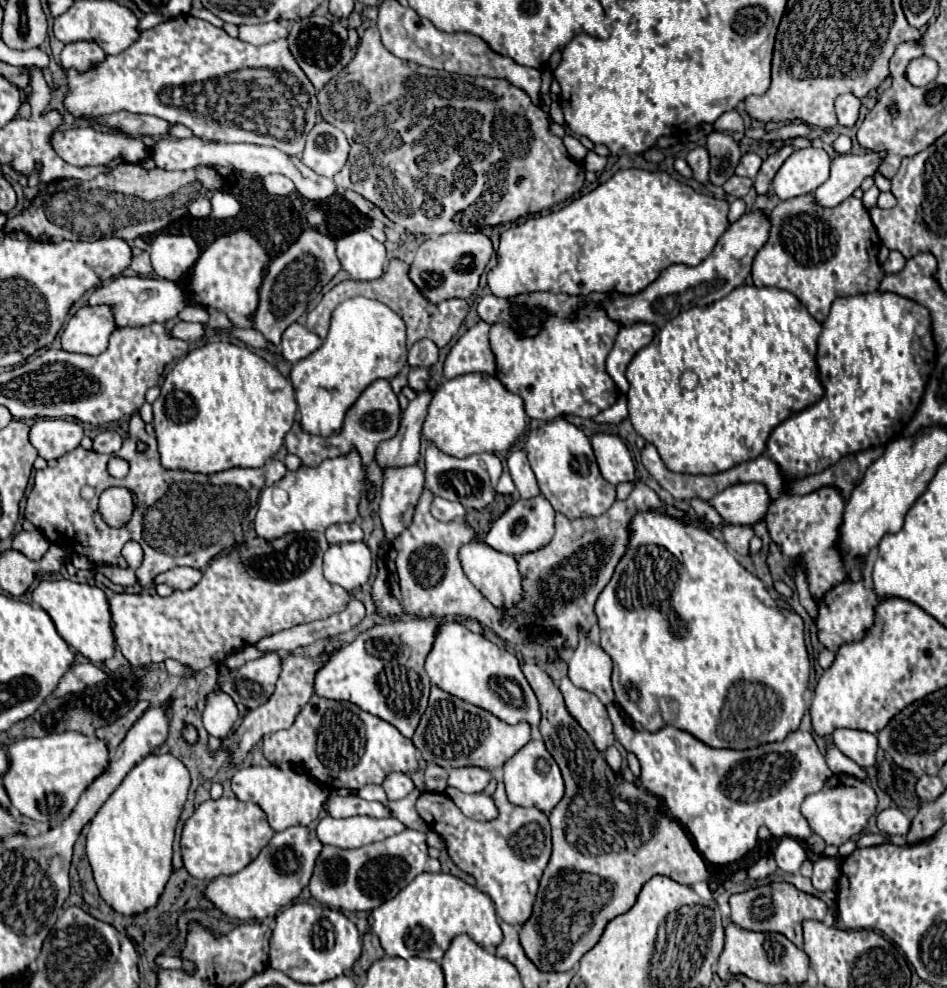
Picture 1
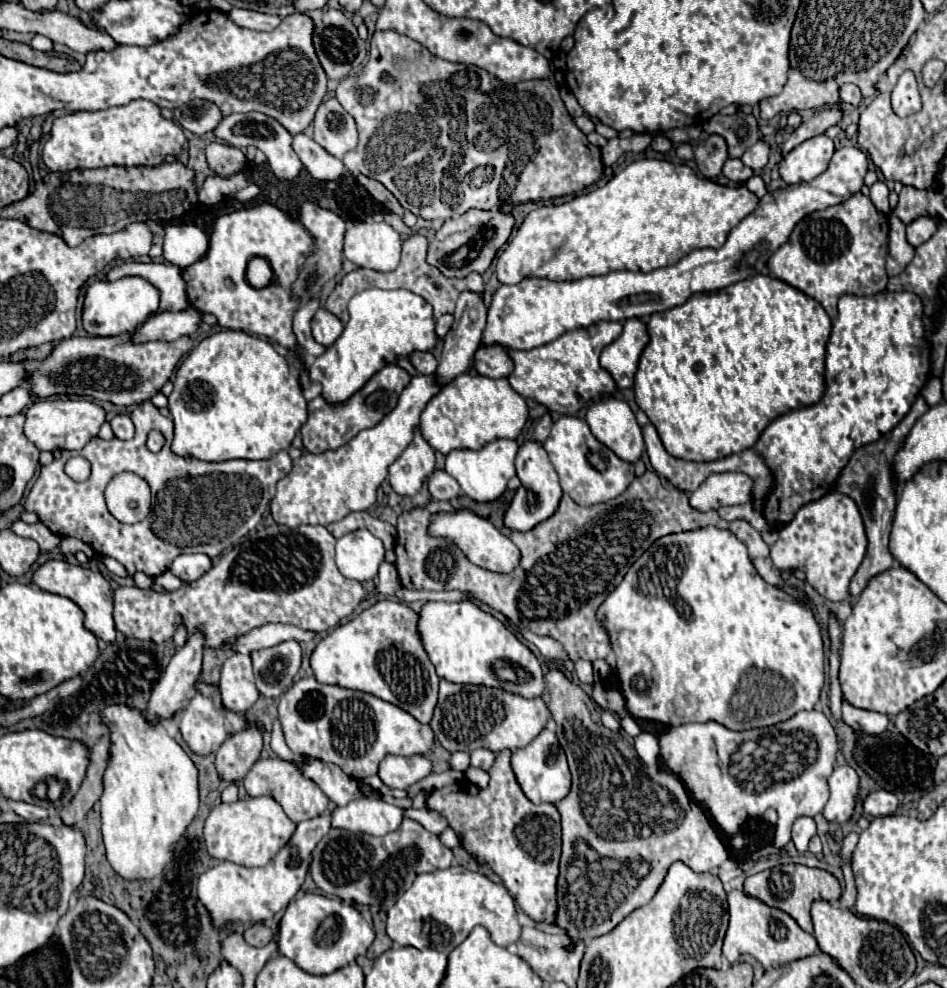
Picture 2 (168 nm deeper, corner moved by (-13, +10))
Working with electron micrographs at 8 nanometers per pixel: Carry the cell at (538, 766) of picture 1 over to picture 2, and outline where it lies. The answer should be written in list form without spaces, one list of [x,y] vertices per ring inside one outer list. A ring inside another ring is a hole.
[[[543,729],[527,747],[517,749],[511,757],[511,767],[513,767],[513,773],[515,773],[517,783],[521,785],[523,793],[533,803],[545,803],[545,801],[557,803],[571,789],[571,773],[569,773],[569,767],[567,767],[565,751],[557,741],[555,731]]]

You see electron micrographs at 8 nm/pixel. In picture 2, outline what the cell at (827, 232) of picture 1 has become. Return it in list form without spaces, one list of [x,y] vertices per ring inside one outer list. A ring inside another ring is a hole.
[[[855,193],[847,201],[833,205],[823,211],[815,211],[801,219],[797,227],[793,229],[787,243],[783,243],[769,259],[769,275],[777,277],[791,287],[799,289],[801,293],[813,297],[823,305],[827,315],[831,319],[837,317],[837,301],[841,295],[875,295],[879,291],[885,291],[887,285],[887,273],[885,273],[885,257],[887,257],[887,235],[889,235],[889,221],[883,213],[875,209],[869,197]]]

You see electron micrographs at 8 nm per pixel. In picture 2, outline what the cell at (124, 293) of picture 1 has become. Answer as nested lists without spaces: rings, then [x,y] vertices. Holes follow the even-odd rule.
[[[125,261],[125,263],[115,265],[107,273],[107,279],[117,281],[127,275],[139,275],[139,277],[153,281],[153,285],[157,285],[157,289],[161,291],[161,309],[159,311],[183,311],[189,307],[181,269],[177,269],[175,265],[153,263],[153,261],[151,263]]]

